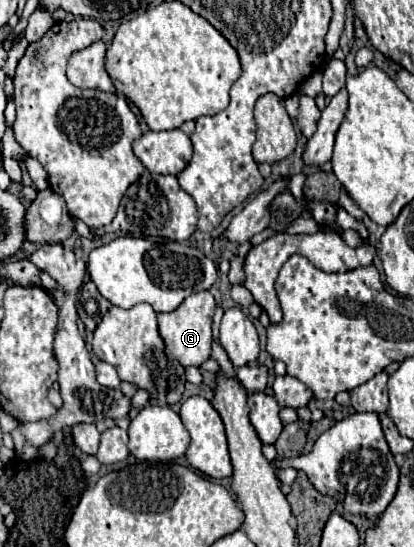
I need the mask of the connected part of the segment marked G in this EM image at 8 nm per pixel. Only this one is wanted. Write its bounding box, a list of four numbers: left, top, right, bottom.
[157,290,215,368]

